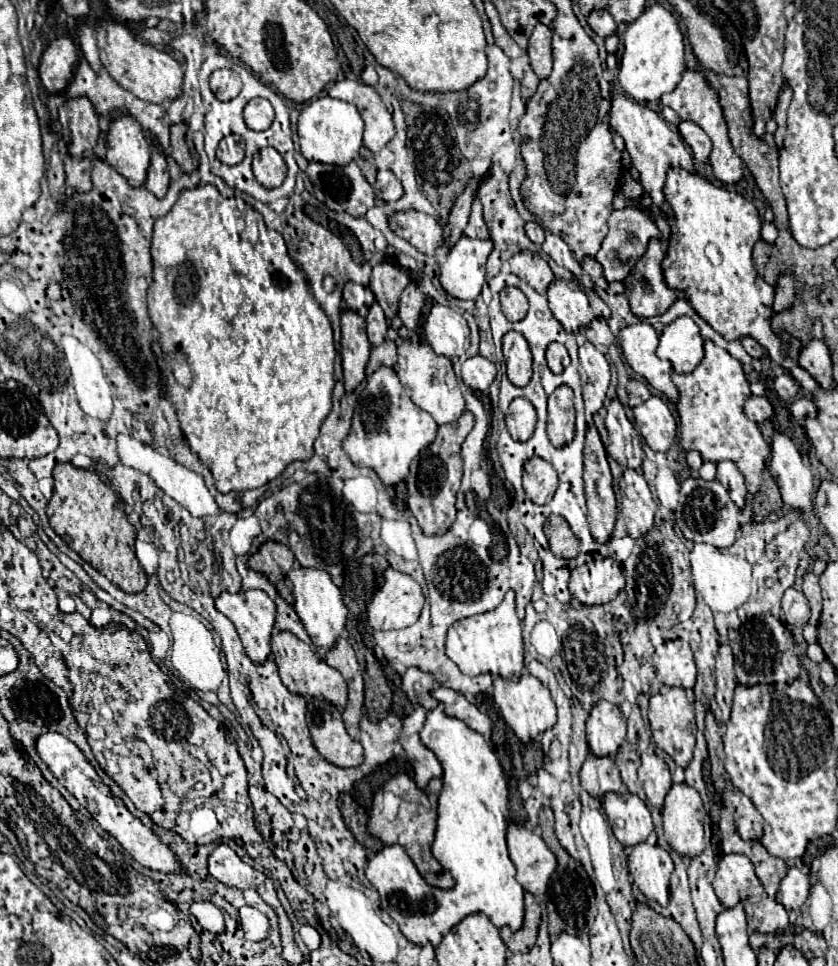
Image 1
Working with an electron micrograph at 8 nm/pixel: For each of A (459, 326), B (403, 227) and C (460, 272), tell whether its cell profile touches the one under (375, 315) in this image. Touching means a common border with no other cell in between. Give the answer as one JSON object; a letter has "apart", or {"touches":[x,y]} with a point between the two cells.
{"A":"apart","B":"apart","C":"apart"}

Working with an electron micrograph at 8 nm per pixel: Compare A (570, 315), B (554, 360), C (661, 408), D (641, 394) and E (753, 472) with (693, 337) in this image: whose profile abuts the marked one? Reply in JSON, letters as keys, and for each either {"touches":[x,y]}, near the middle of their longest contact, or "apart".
{"A":"apart","B":"apart","C":"apart","D":"apart","E":{"touches":[698,364]}}

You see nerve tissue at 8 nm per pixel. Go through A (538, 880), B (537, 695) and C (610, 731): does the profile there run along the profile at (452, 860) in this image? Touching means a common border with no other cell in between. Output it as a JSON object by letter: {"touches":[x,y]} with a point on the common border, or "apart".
{"A":{"touches":[511,859]},"B":"apart","C":"apart"}

